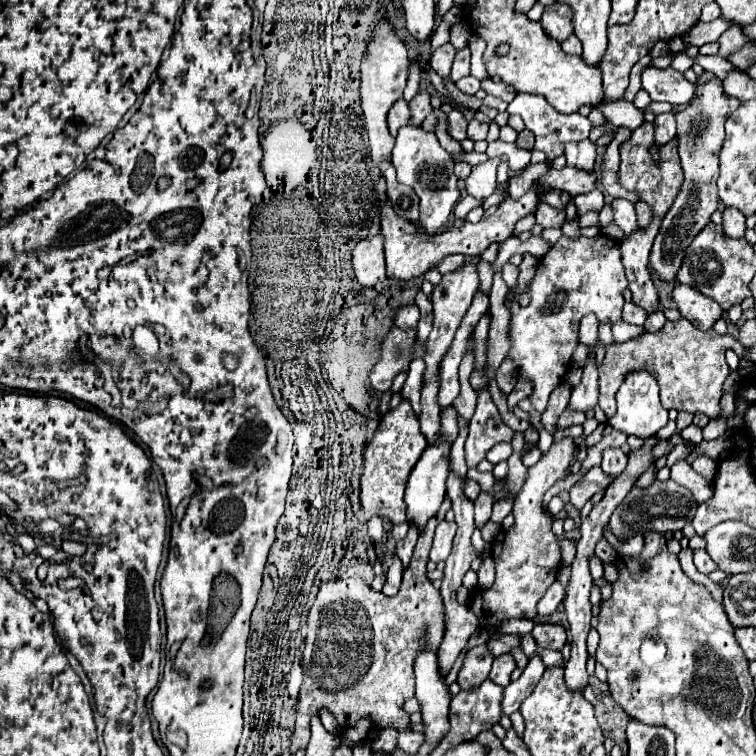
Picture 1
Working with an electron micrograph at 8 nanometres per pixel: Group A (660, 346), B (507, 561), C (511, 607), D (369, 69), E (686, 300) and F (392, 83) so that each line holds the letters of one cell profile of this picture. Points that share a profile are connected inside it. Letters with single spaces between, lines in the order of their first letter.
A
B C
D F
E

